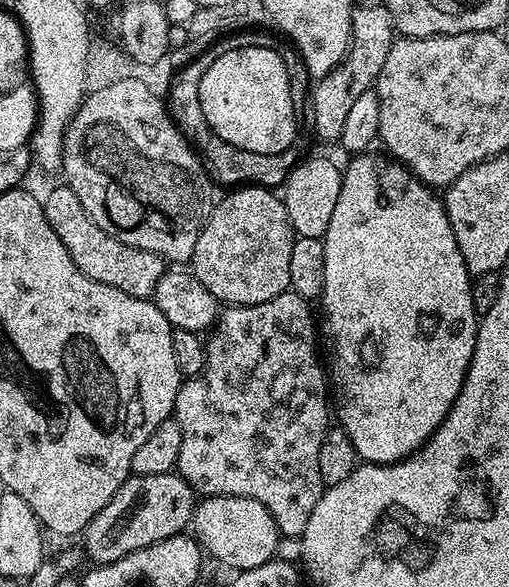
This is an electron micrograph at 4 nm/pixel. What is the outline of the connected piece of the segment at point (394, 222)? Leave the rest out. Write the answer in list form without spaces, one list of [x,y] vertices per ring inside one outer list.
[[[367,150],[353,155],[348,168],[346,164],[343,169],[344,177],[342,190],[338,193],[338,203],[334,205],[330,226],[322,237],[326,250],[326,286],[318,301],[319,307],[324,307],[324,321],[319,321],[318,332],[322,337],[323,351],[326,353],[330,396],[334,401],[335,419],[336,416],[340,419],[337,420],[339,427],[348,433],[350,442],[354,442],[354,450],[361,461],[369,464],[392,464],[395,460],[404,460],[412,452],[418,451],[428,441],[432,432],[438,430],[450,406],[454,406],[454,398],[458,398],[462,390],[470,358],[474,354],[478,317],[472,297],[474,276],[462,258],[462,250],[458,250],[458,242],[454,238],[454,230],[450,226],[443,199],[429,185],[412,175],[399,160],[383,151],[374,151]]]

